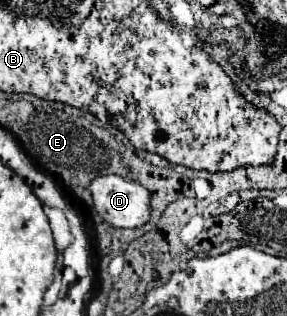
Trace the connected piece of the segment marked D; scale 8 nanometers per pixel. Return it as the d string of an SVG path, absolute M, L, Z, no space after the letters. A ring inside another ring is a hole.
M106 175L92 181L90 193L98 213L114 227L140 229L150 221L150 191L138 181Z

